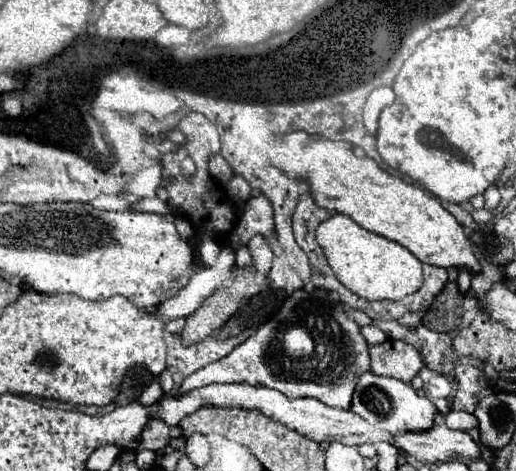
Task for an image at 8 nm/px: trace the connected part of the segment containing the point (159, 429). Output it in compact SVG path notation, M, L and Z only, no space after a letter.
M152 415L148 419L148 423L144 425L142 433L136 437L136 441L138 441L138 445L132 449L132 453L140 453L144 449L158 451L158 449L166 447L166 443L170 441L170 427L158 415Z

